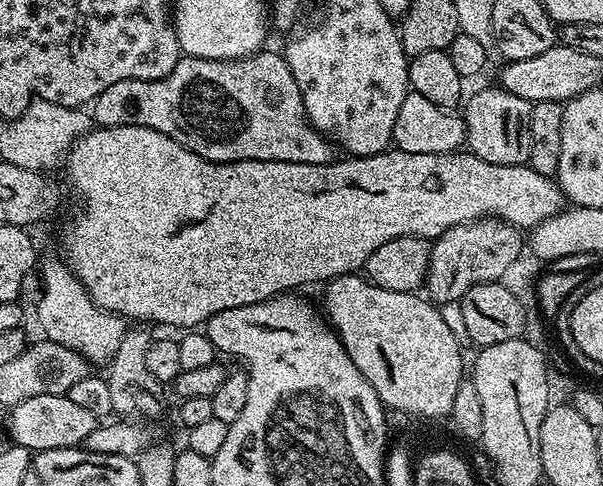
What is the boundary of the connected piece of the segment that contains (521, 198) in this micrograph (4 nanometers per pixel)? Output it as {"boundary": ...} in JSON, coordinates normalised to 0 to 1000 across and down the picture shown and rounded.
{"boundary":[[[184,259],[182,263],[156,261],[143,280],[133,280],[123,292],[119,309],[104,331],[104,356],[114,368],[114,379],[121,385],[124,401],[134,409],[136,428],[123,440],[114,453],[114,463],[101,477],[101,502],[108,508],[104,533],[114,551],[131,572],[131,580],[144,597],[144,605],[158,621],[158,630],[164,630],[179,642],[189,642],[192,650],[207,652],[214,663],[245,663],[254,667],[275,667],[280,675],[300,675],[299,679],[320,679],[328,671],[337,671],[357,646],[363,646],[370,638],[383,638],[396,630],[416,630],[423,621],[436,621],[448,617],[451,609],[464,609],[478,603],[481,597],[499,597],[504,584],[537,586],[547,576],[554,576],[557,568],[584,568],[597,562],[607,539],[615,531],[615,523],[622,523],[622,514],[629,514],[629,506],[635,506],[635,498],[648,498],[655,490],[668,490],[670,486],[698,486],[708,496],[731,486],[741,473],[748,473],[763,461],[773,461],[783,453],[803,453],[806,449],[823,449],[837,453],[854,469],[866,473],[881,473],[894,457],[900,457],[907,449],[914,449],[920,438],[932,434],[934,401],[930,385],[924,381],[922,368],[915,362],[902,362],[877,344],[876,337],[823,337],[821,333],[801,333],[801,325],[794,325],[789,317],[776,309],[760,309],[755,313],[736,313],[735,317],[675,317],[657,309],[640,309],[622,317],[620,321],[587,321],[584,325],[554,325],[546,337],[504,337],[502,333],[456,333],[454,329],[405,329],[403,333],[376,333],[365,337],[363,333],[350,333],[343,325],[337,325],[330,317],[323,317],[317,309],[310,309],[303,300],[297,300],[297,292],[290,292],[290,284],[277,284],[277,276],[264,276],[264,267],[250,267],[244,259]]]}

